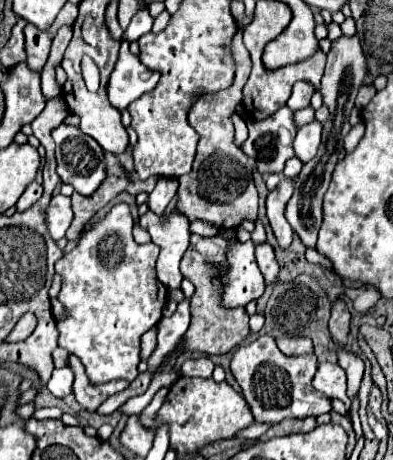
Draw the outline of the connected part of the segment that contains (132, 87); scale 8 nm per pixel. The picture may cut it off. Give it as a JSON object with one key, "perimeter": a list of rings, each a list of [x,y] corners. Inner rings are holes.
{"perimeter":[[[121,41],[121,53],[119,61],[111,73],[109,79],[109,101],[113,107],[119,111],[127,109],[129,103],[139,99],[141,95],[149,93],[151,87],[155,87],[159,81],[159,73],[147,71],[141,63],[139,57],[131,55],[129,51],[129,41]]]}

